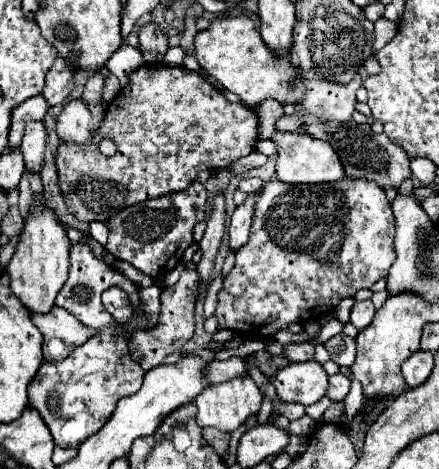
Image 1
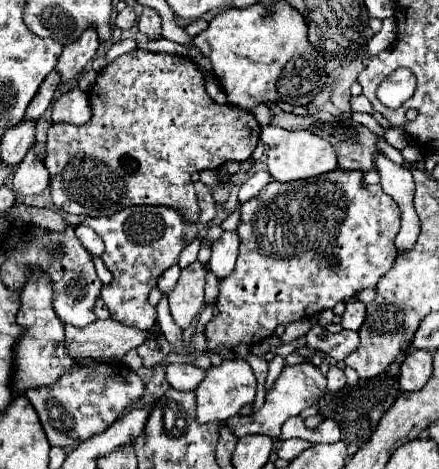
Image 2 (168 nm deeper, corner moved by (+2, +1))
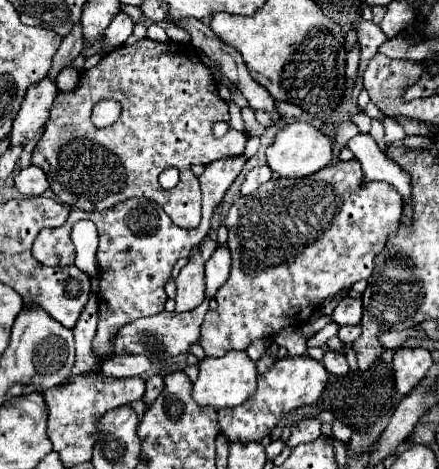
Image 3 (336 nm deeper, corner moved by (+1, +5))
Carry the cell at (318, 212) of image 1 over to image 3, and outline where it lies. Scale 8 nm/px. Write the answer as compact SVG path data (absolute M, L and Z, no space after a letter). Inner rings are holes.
M353 159L353 161L339 161L335 165L329 165L309 177L301 177L301 179L281 179L281 177L273 177L269 183L261 185L253 195L247 195L247 197L239 197L223 225L229 229L229 239L227 239L227 245L231 249L231 255L233 255L233 267L231 267L231 275L229 279L225 281L223 287L219 287L219 291L215 293L215 299L219 303L219 307L215 311L209 311L205 315L205 321L201 325L201 347L205 349L205 355L207 357L221 357L229 351L245 351L253 341L257 339L267 339L271 337L273 333L281 331L283 327L301 327L317 309L319 305L323 303L323 299L327 297L335 297L339 291L343 289L351 289L353 283L357 283L359 279L369 279L369 275L373 275L373 267L375 267L375 257L385 249L385 243L389 239L389 235L393 231L397 231L397 225L399 225L399 219L401 219L401 211L403 211L403 201L401 201L401 195L397 193L397 189L389 183L381 183L381 181L365 181L363 179L363 171L361 171L361 165Z

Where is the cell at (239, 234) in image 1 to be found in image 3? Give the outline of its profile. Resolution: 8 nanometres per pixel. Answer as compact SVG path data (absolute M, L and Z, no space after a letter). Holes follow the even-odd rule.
M219 245L211 259L205 263L205 283L207 283L207 297L213 297L217 289L227 281L231 271L231 255L227 245Z

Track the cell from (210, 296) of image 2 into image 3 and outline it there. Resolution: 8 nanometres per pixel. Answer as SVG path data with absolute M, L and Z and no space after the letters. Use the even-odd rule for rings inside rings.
M205 303L195 307L187 313L157 313L153 317L143 317L133 323L123 325L115 339L113 339L113 355L111 357L123 357L123 355L145 355L155 363L161 363L163 359L171 359L183 351L189 351L189 345L199 341L199 327L205 317Z

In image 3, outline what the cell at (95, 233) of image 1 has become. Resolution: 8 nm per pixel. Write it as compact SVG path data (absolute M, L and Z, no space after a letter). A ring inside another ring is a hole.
M79 221L77 225L73 225L71 239L73 239L73 245L77 249L75 265L81 271L85 271L89 277L95 277L99 273L99 267L97 267L99 235L97 235L95 225L91 221Z

